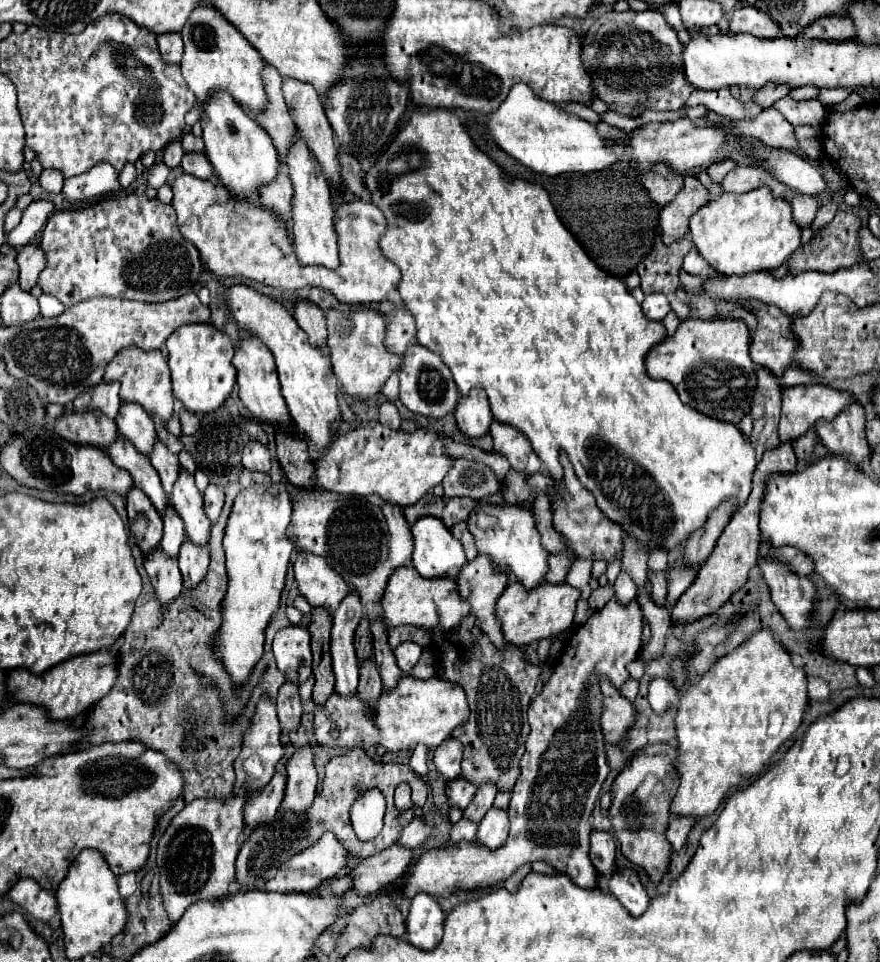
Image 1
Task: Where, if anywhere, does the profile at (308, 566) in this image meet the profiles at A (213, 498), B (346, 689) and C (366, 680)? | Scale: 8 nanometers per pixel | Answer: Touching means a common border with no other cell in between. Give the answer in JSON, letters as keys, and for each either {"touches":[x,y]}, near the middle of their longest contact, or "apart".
{"A":"apart","B":{"touches":[341,601]},"C":"apart"}

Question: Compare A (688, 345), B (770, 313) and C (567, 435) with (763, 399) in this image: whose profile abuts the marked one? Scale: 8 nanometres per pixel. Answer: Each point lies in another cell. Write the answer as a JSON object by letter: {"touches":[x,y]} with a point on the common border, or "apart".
{"A":{"touches":[753,391]},"B":{"touches":[769,370]},"C":{"touches":[753,448]}}

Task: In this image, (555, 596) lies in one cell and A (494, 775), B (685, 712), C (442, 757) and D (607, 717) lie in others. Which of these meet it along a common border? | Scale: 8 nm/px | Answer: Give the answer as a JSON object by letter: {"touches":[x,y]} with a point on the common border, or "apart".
{"A":{"touches":[515,645]},"B":"apart","C":"apart","D":"apart"}

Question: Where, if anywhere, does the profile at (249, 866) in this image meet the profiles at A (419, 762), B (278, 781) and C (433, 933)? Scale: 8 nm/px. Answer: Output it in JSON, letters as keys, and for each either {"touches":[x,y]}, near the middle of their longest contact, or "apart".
{"A":{"touches":[412,770]},"B":{"touches":[269,821]},"C":"apart"}

